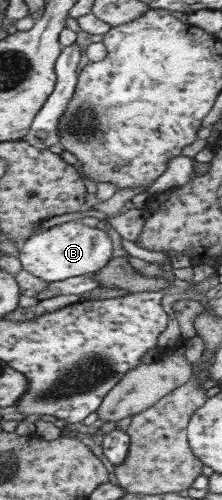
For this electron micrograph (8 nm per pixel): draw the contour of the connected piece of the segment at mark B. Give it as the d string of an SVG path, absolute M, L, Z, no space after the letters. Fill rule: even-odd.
M65 222L46 229L38 229L26 240L16 253L21 268L46 283L62 281L69 277L97 272L112 255L110 238L104 229L87 226L81 222Z

